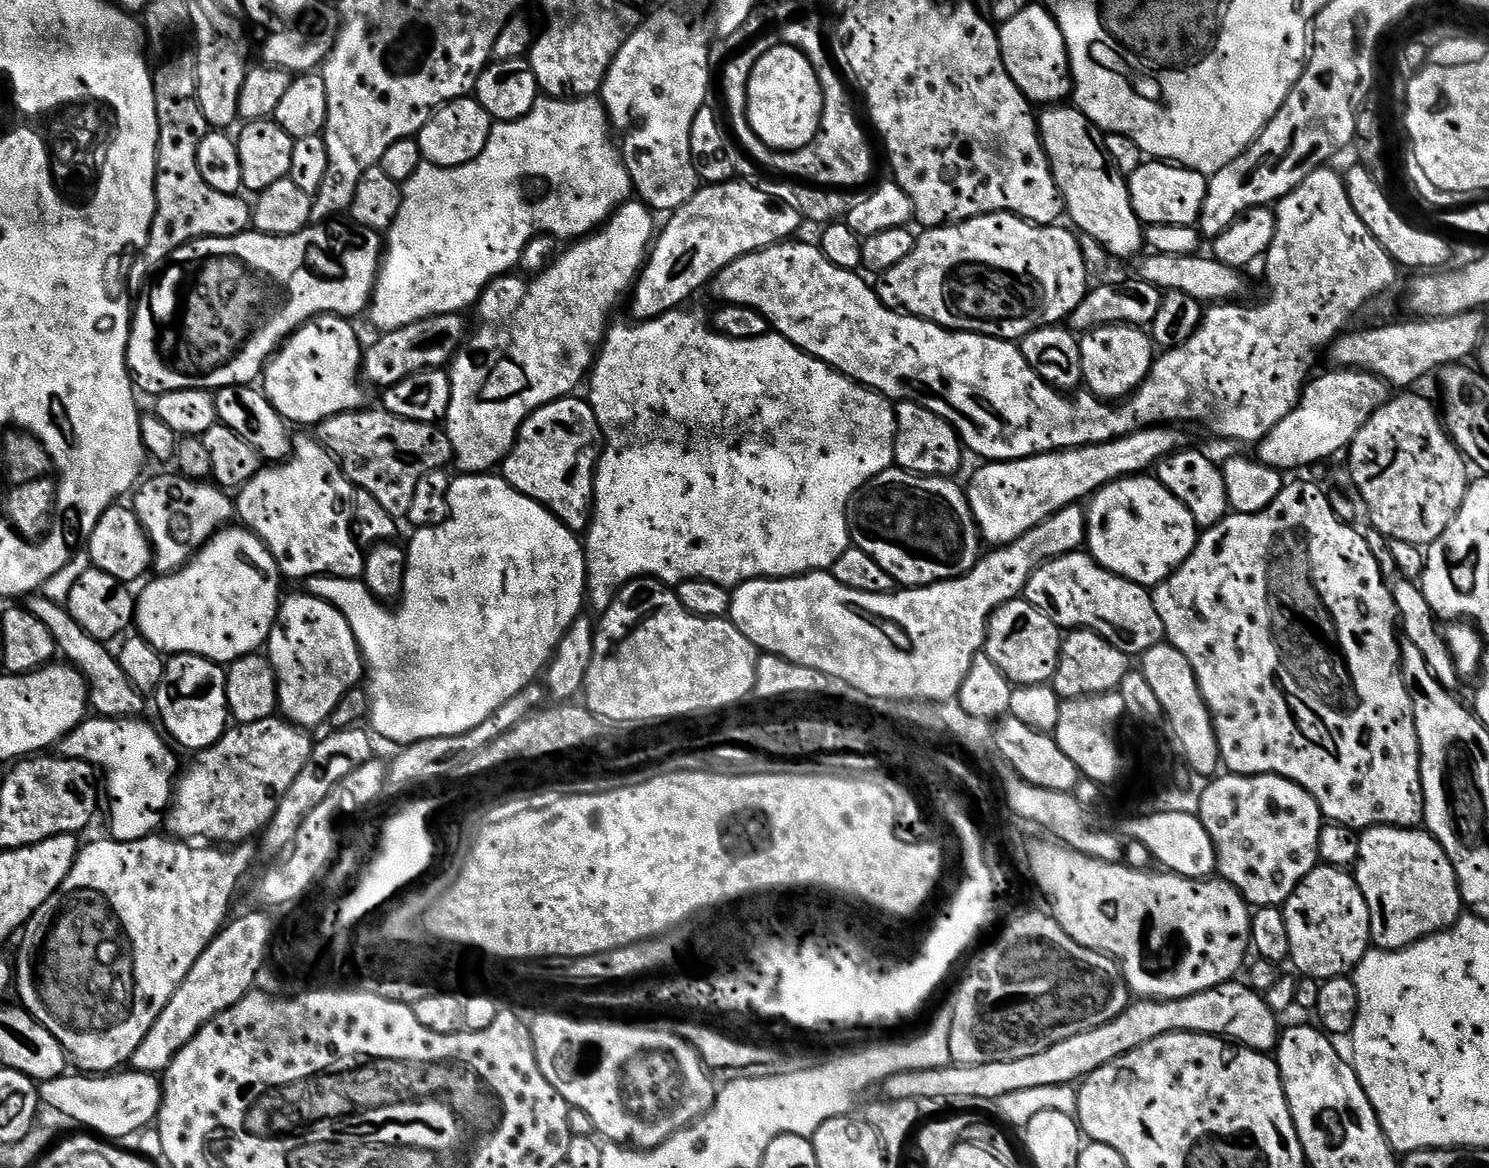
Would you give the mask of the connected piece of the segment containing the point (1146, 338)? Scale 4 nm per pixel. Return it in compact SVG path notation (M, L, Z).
M1107 324L1079 337L1080 375L1087 391L1105 402L1120 402L1132 395L1148 377L1154 359L1154 341L1143 327L1130 324Z

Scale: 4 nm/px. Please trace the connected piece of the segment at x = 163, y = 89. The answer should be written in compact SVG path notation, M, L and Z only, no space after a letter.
M195 51L168 60L155 69L154 102L158 114L158 154L156 155L156 213L150 226L150 238L142 257L151 266L159 266L174 250L206 236L236 236L249 231L252 208L239 195L222 194L202 178L198 150L210 131L206 114L198 106L198 62Z

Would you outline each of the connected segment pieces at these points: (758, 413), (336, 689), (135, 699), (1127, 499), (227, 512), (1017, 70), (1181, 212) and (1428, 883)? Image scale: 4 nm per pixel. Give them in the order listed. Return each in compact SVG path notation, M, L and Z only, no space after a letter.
M688 310L667 312L653 320L641 320L633 324L628 323L629 325L613 323L605 335L604 343L599 349L596 363L592 366L590 379L586 384L586 389L588 388L586 399L588 405L594 410L594 418L598 422L602 437L602 451L600 460L596 464L596 491L592 505L592 523L588 525L586 539L583 541L586 570L588 571L586 600L590 608L593 608L591 611L596 614L603 614L610 607L616 593L629 580L655 578L669 586L675 586L687 580L705 580L706 582L718 582L718 586L731 590L737 588L740 584L745 584L747 580L783 578L786 576L799 576L805 572L830 570L834 566L834 562L838 562L838 558L842 558L842 554L850 546L848 503L852 501L852 496L862 486L866 486L866 482L870 482L878 474L882 474L896 463L896 409L893 401L889 400L888 397L882 395L881 392L876 392L873 388L867 388L864 384L857 384L855 380L851 380L849 376L842 375L841 372L831 368L826 362L822 362L818 358L811 356L808 352L802 351L798 346L794 346L794 342L790 342L785 336L769 334L759 336L758 338L746 338L745 340L742 338L730 338L729 336L722 335L721 332L715 331L713 325L709 321L707 324L698 313L684 311Z
M303 595L281 599L266 655L276 675L276 703L283 719L313 730L331 721L334 706L365 679L366 669L350 622L330 602Z
M36 594L27 601L27 610L34 614L50 630L50 638L54 638L59 655L63 657L72 667L77 668L88 683L88 703L91 711L97 716L126 716L136 718L141 715L144 708L145 697L137 692L136 687L122 674L122 666L119 659L114 655L107 643L103 640L96 640L74 618L70 618L67 607L64 604L54 602L42 594Z
M1152 474L1123 476L1110 482L1094 493L1086 511L1088 555L1096 559L1101 568L1149 590L1155 589L1186 562L1198 539L1194 514Z
M175 471L172 472L164 472L161 476L152 476L148 481L145 479L134 492L134 497L136 496L134 511L146 530L148 541L152 544L154 568L160 574L178 571L182 565L191 560L192 555L212 535L222 528L229 527L234 520L233 497L225 489L221 488L219 484L209 482L207 479L192 480L188 476L179 475Z
M1029 2L1014 18L1003 21L998 28L1000 53L1006 74L1022 90L1025 98L1036 106L1055 106L1072 95L1072 71L1066 50L1066 38L1043 3Z
M1149 159L1134 174L1127 176L1130 202L1141 224L1165 224L1166 226L1195 225L1202 214L1202 202L1206 198L1209 177L1163 160Z
M1385 824L1360 832L1354 875L1370 906L1372 944L1397 952L1436 932L1446 930L1462 915L1454 866L1432 833L1423 827L1391 828Z

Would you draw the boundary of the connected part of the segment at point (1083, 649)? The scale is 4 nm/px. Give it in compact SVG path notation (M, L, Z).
M1088 628L1069 631L1060 641L1060 657L1056 673L1052 675L1051 686L1061 701L1074 700L1079 696L1101 696L1104 692L1117 691L1130 671L1130 657L1127 652L1118 650L1106 638Z

